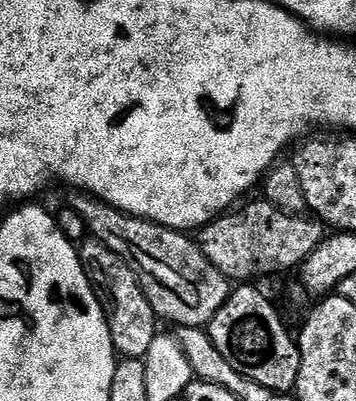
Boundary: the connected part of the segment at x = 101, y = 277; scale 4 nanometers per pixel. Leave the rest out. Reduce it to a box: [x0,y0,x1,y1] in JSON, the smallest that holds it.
[78,238,158,360]

